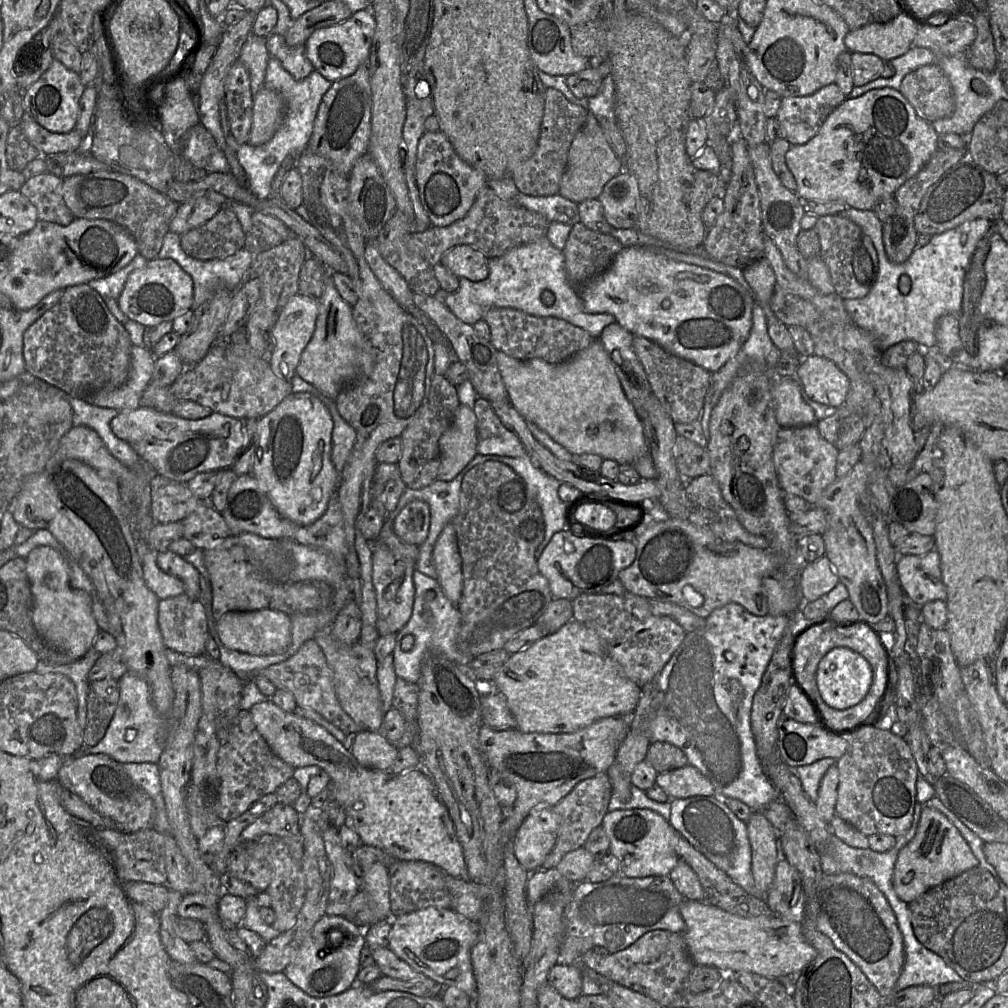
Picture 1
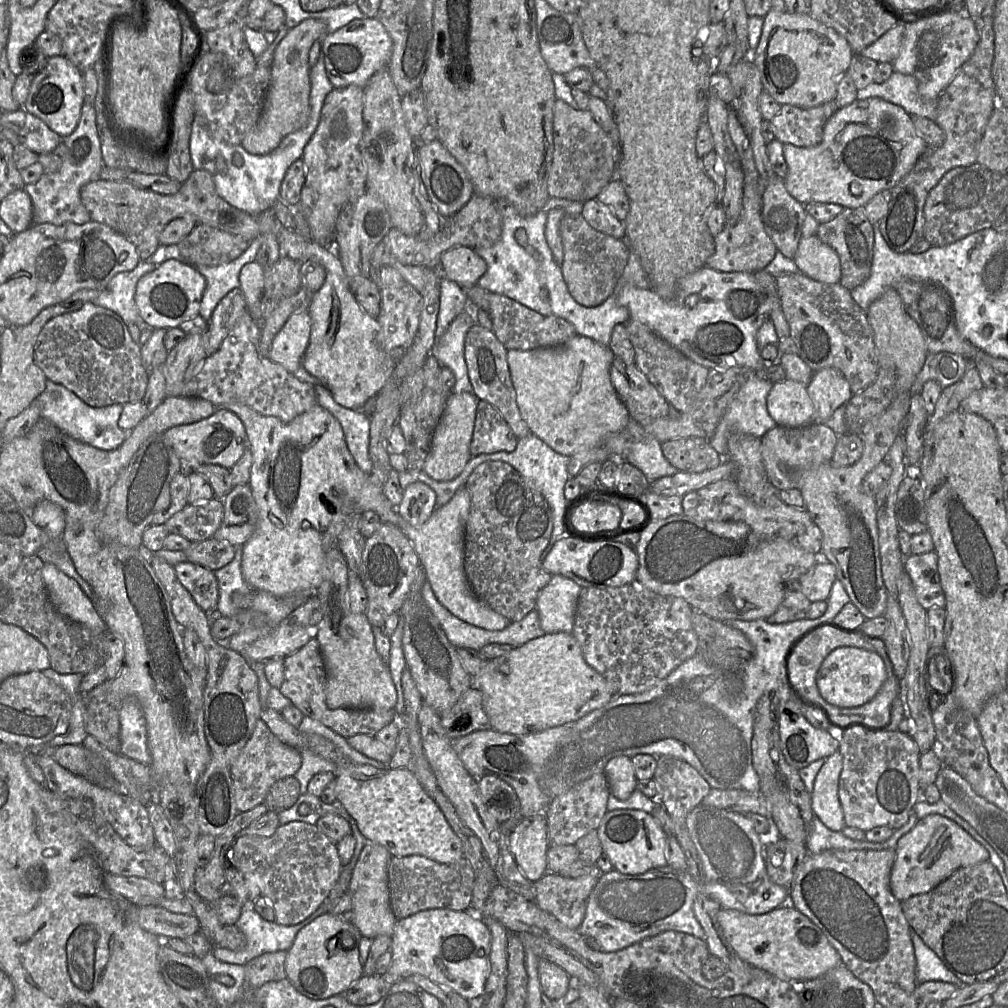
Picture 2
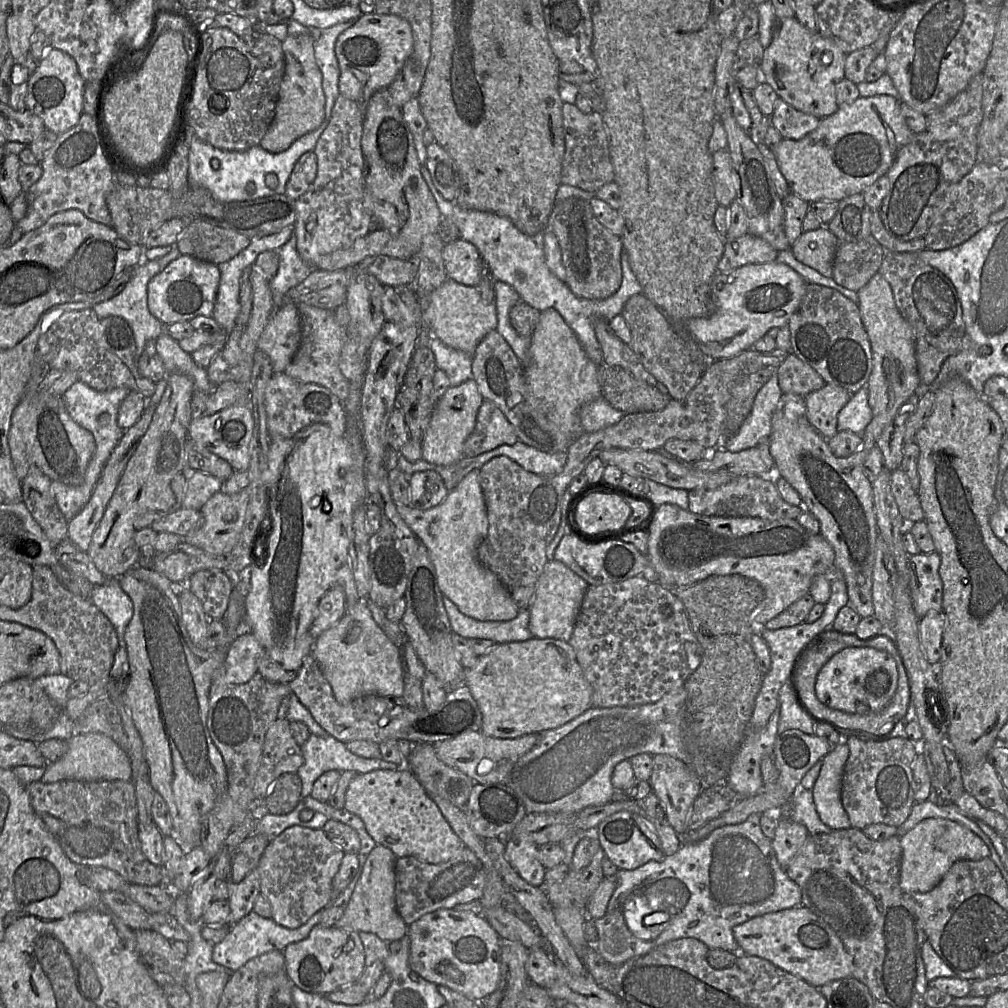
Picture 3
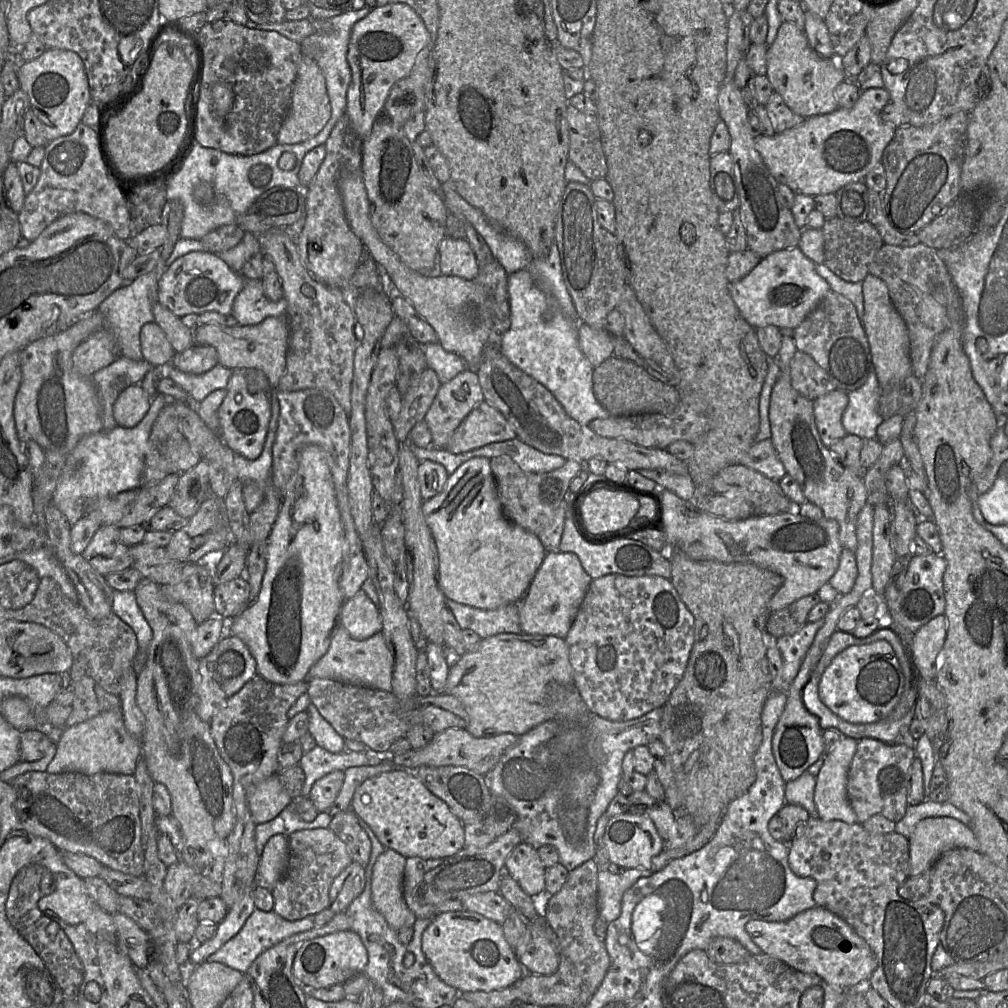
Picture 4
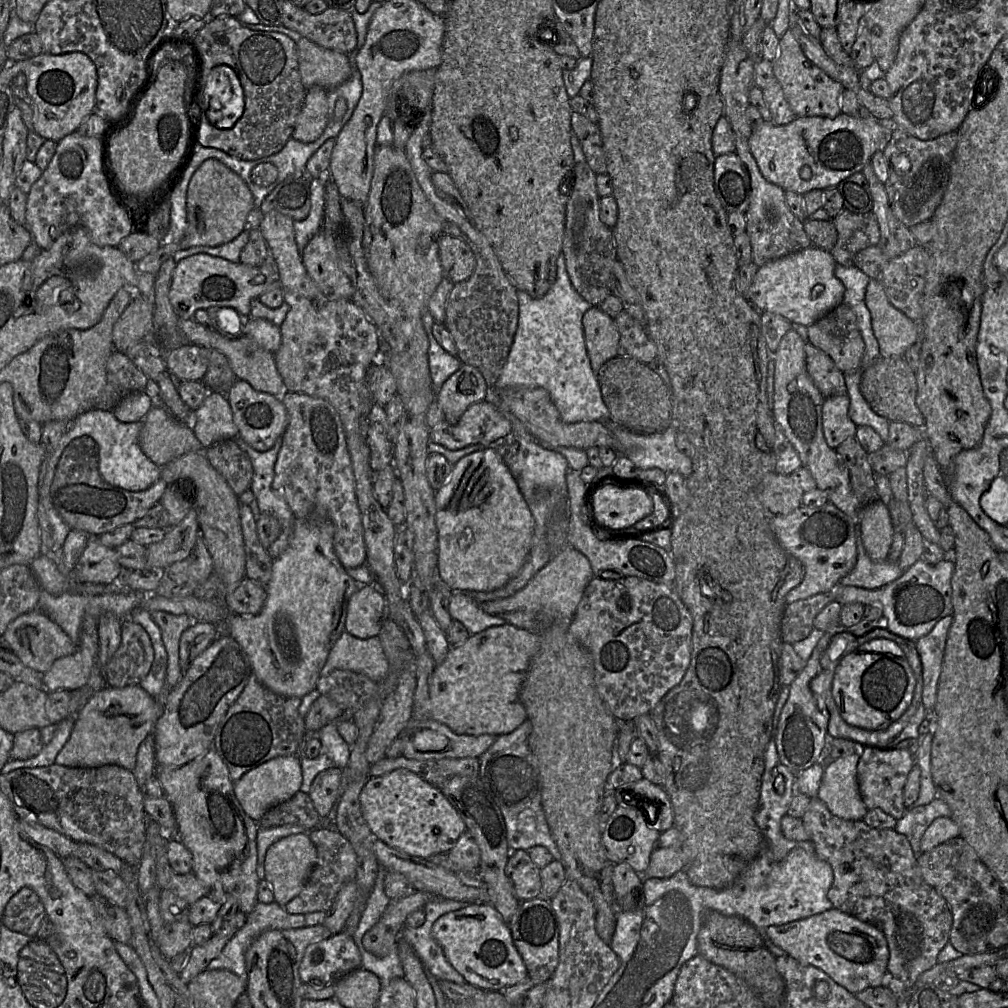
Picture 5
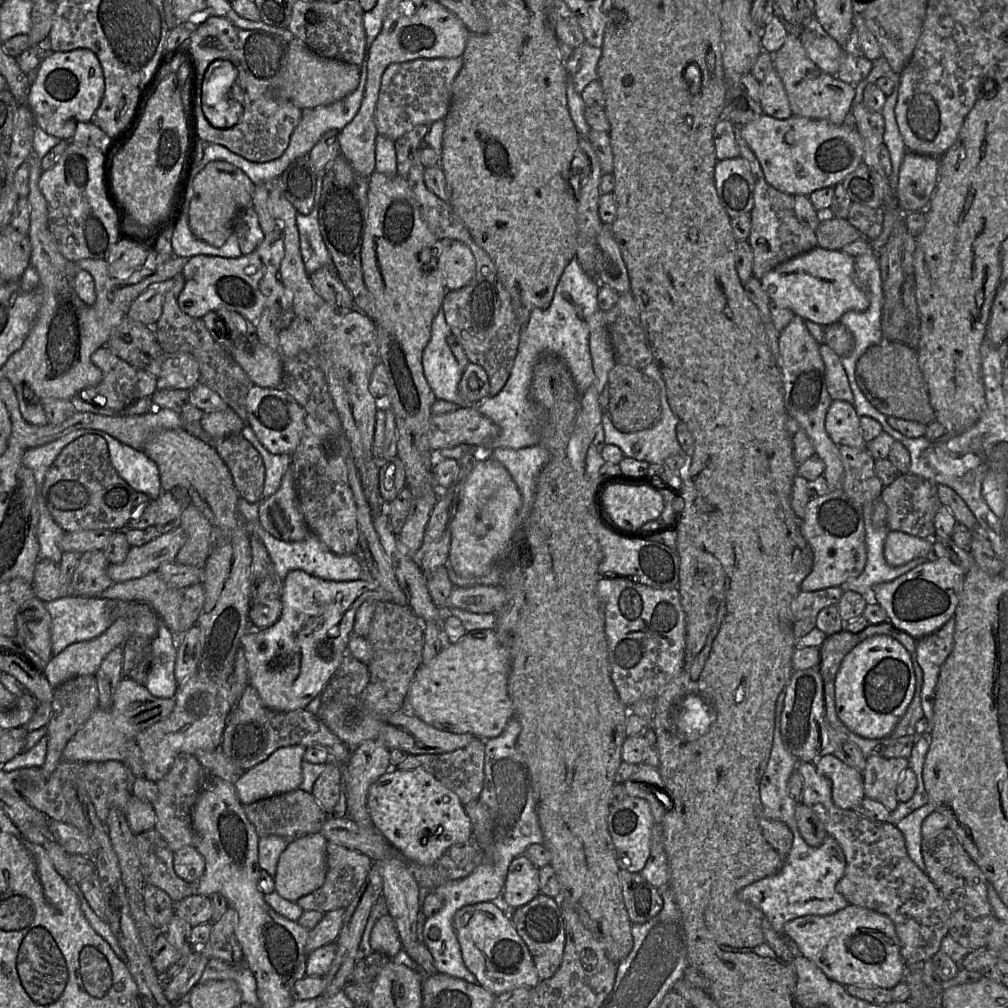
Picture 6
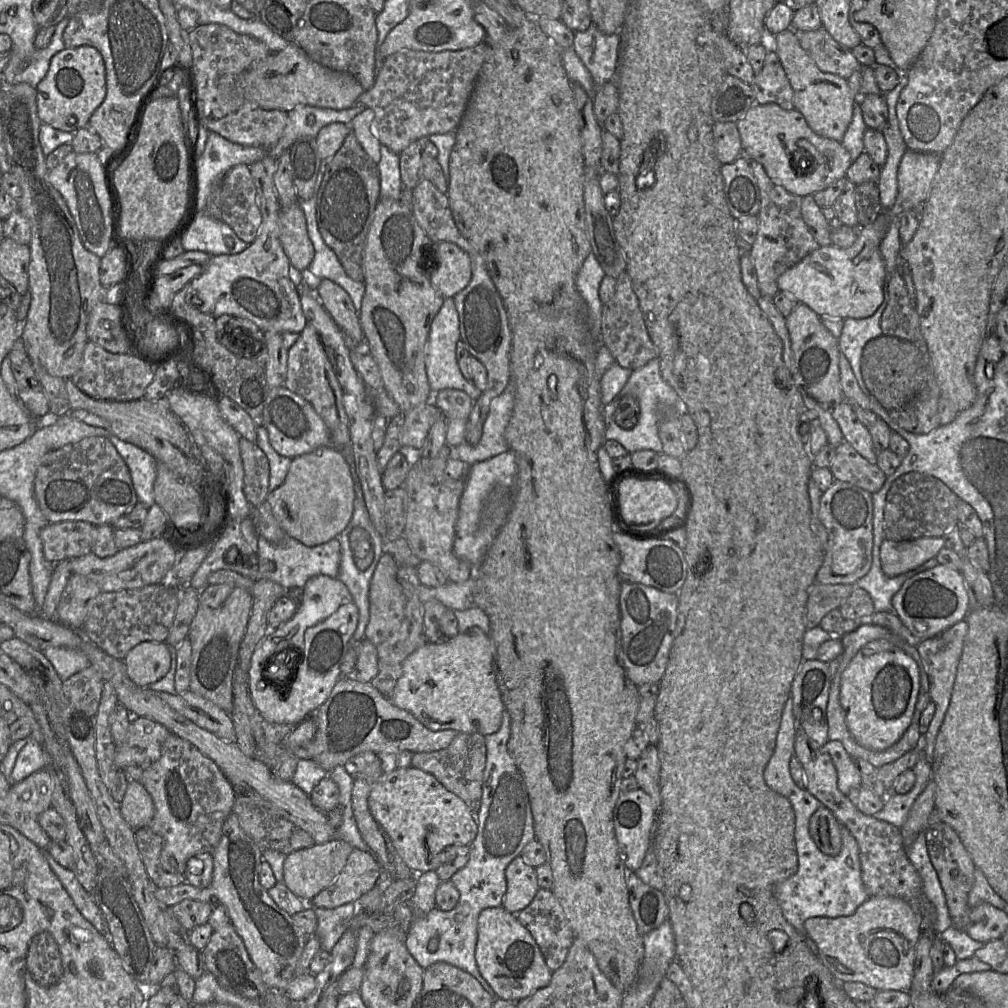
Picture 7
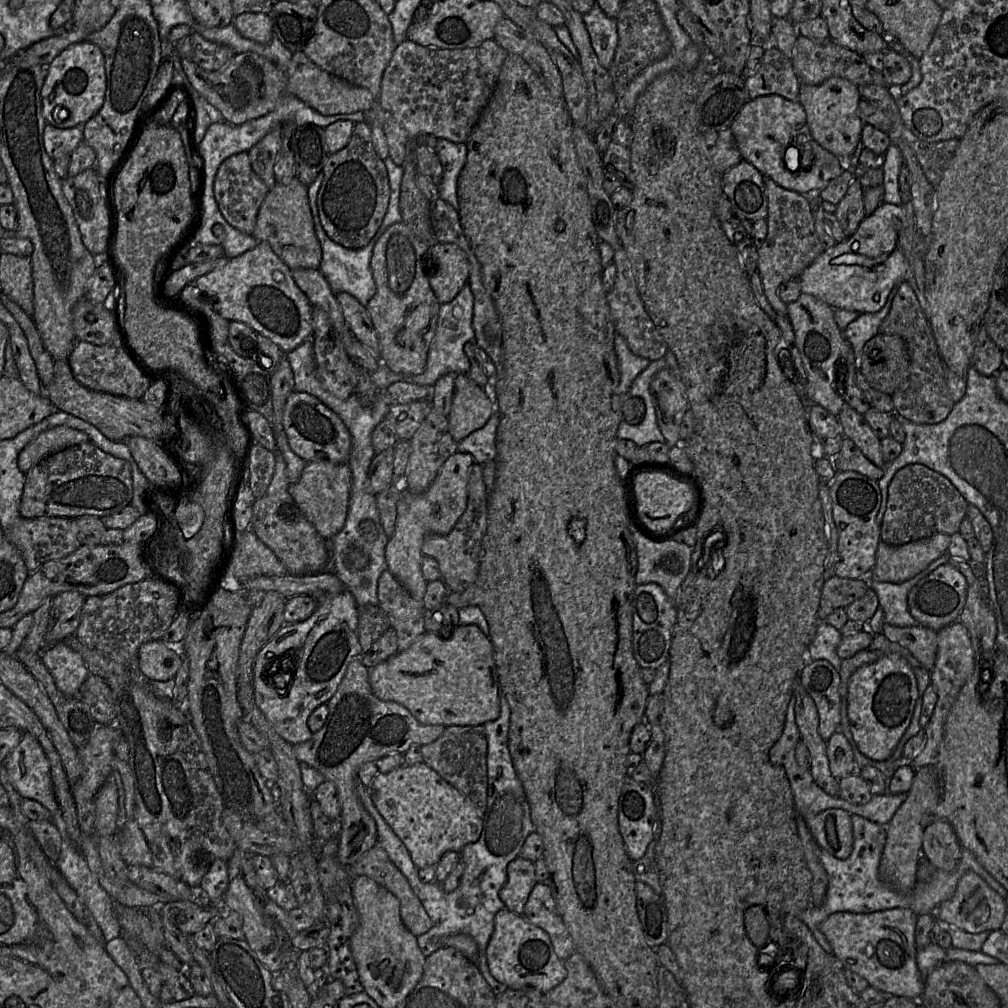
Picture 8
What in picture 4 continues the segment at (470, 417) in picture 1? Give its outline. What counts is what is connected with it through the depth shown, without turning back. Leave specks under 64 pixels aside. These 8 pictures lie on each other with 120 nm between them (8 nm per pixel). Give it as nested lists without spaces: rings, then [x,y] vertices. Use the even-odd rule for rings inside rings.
[[[468,368],[443,383],[423,419],[432,435],[431,445],[445,449],[457,427],[483,400],[477,373]]]

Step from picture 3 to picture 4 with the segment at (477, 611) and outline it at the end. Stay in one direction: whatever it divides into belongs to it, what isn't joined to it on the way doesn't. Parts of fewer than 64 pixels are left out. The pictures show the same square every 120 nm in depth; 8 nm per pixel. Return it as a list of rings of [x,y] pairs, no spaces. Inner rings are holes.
[[[474,457],[460,465],[457,470],[448,477],[448,481],[443,490],[436,496],[423,502],[422,512],[436,544],[438,554],[438,584],[443,591],[445,598],[483,610],[494,610],[508,604],[518,603],[521,600],[528,590],[528,587],[541,566],[547,552],[536,534],[511,522],[503,514],[497,494],[496,483],[490,467],[490,459],[485,457]]]

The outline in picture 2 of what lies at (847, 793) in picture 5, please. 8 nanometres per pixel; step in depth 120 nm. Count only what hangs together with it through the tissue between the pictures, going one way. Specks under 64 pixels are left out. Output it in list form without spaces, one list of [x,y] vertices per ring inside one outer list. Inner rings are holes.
[[[836,751],[825,759],[810,793],[814,817],[818,818],[828,829],[836,832],[841,832],[846,826],[838,796],[841,770],[842,755]]]

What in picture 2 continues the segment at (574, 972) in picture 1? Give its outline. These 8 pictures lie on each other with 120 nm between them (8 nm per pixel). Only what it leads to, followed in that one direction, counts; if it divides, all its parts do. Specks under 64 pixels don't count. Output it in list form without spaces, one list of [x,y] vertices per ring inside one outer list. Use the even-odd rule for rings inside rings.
[[[543,959],[538,963],[538,975],[541,990],[547,1000],[560,1000],[574,983],[563,968]]]

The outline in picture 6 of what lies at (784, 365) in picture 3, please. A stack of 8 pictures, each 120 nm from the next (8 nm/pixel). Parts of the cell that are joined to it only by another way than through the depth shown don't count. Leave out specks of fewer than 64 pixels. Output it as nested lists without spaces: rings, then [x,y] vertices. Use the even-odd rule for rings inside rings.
[[[824,343],[820,344],[819,352],[825,366],[826,388],[832,401],[839,400],[853,404],[853,393],[841,357]]]

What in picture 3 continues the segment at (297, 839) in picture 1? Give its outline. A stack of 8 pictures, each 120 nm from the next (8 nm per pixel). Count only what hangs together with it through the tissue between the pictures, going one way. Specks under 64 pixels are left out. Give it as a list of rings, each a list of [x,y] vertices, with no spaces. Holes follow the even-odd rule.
[[[291,826],[273,840],[254,833],[245,838],[232,852],[230,858],[232,881],[228,882],[230,917],[229,927],[253,910],[256,898],[262,893],[272,908],[272,919],[286,928],[298,928],[316,912],[331,903],[332,880],[340,868],[345,852],[337,847],[323,829]]]

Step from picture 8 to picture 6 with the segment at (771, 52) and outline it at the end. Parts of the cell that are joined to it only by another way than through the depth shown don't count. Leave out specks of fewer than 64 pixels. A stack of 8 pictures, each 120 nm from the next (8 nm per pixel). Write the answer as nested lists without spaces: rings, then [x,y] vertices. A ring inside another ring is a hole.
[[[774,66],[760,82],[760,106],[763,114],[776,119],[788,119],[791,109],[781,78]]]

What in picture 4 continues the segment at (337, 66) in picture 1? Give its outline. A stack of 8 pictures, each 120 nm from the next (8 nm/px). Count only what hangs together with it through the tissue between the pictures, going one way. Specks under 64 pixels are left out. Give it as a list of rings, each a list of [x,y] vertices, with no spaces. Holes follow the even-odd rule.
[[[404,3],[376,6],[354,25],[347,55],[352,82],[347,91],[346,115],[361,141],[369,136],[375,121],[384,112],[384,104],[393,85],[410,74],[417,55],[431,41],[423,20]]]

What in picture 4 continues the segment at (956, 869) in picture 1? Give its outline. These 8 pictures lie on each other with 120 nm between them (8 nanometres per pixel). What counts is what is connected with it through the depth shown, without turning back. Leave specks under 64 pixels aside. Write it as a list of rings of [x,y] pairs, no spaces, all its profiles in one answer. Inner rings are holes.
[[[927,817],[919,821],[908,838],[910,876],[923,874],[945,851],[964,847],[979,851],[976,835],[969,825],[952,817]]]

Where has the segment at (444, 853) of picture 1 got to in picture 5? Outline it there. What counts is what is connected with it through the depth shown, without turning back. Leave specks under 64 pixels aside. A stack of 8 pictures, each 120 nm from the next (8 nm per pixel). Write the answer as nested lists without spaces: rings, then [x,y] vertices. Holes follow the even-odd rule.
[[[408,769],[369,777],[360,793],[360,807],[376,839],[410,856],[430,858],[435,854],[448,853],[467,830],[441,790]]]

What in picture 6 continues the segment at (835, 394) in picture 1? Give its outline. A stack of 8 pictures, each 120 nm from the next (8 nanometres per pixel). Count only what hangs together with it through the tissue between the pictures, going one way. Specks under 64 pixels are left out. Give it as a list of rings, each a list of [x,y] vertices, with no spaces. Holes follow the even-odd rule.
[[[833,400],[825,417],[825,430],[837,446],[865,449],[866,442],[860,430],[859,416],[852,404]]]

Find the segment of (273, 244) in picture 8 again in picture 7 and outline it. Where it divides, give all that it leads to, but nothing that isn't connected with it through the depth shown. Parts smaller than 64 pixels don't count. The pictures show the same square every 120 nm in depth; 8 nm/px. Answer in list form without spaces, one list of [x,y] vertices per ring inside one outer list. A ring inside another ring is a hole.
[[[299,200],[297,204],[291,205],[289,208],[281,208],[279,212],[279,239],[285,254],[287,255],[291,266],[297,271],[305,271],[311,264],[314,258],[314,247],[307,233],[307,224],[303,210],[299,205]]]

